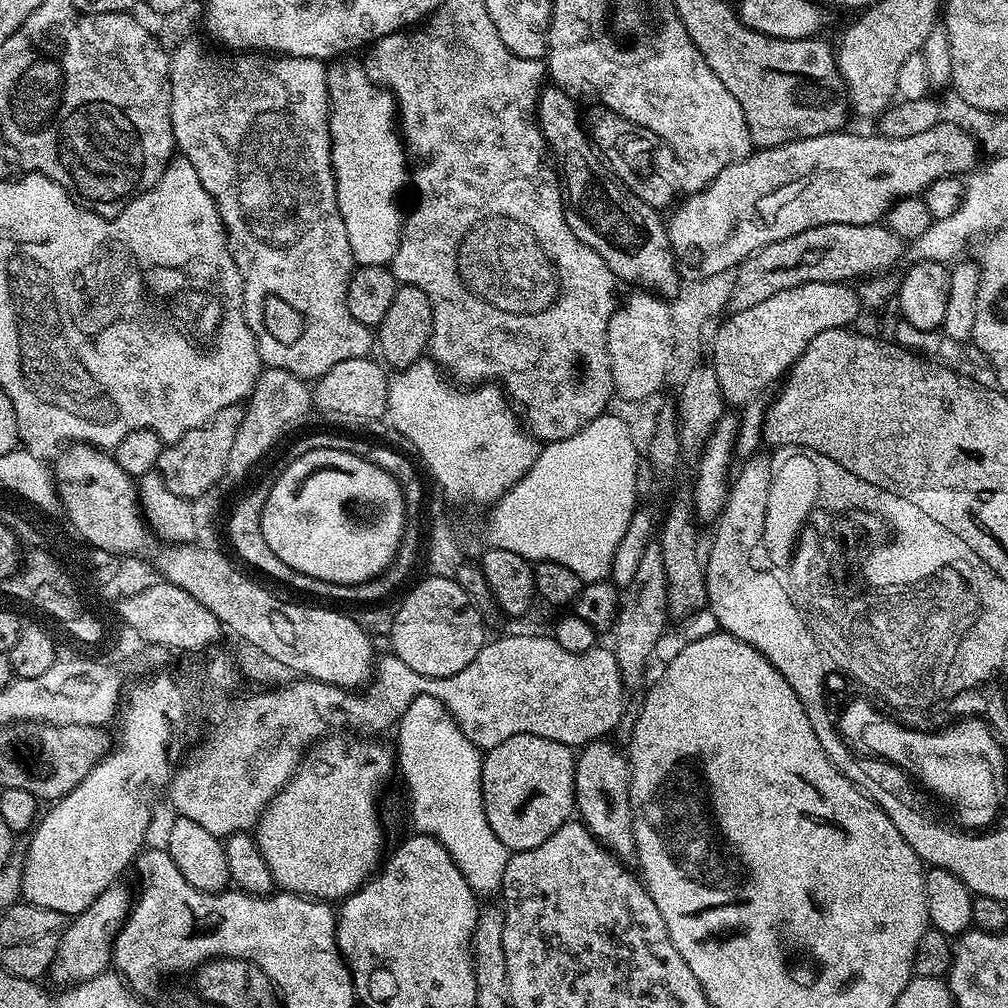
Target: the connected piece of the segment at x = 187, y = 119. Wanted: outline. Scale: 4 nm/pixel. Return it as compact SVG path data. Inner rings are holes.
M187 38L175 45L170 52L170 67L168 69L168 77L172 79L172 129L174 130L174 138L176 139L176 147L179 155L184 156L190 162L190 166L194 166L194 171L198 173L198 178L202 181L202 186L206 186L206 194L210 194L210 198L214 198L214 202L218 206L218 214L224 223L224 229L228 235L228 245L232 251L234 262L238 266L238 270L242 274L242 282L244 283L244 313L246 314L246 322L250 326L250 330L256 339L258 346L258 354L261 361L269 368L281 368L282 370L290 370L290 374L301 376L306 381L312 382L317 378L326 374L326 370L330 370L330 366L338 366L338 362L346 362L346 358L362 358L371 353L374 348L374 332L371 327L362 322L358 322L358 318L354 318L354 314L350 314L350 306L346 306L346 290L348 283L354 271L354 261L352 251L350 250L350 238L346 238L346 226L342 222L342 214L338 210L338 198L336 197L336 175L332 169L332 135L330 134L330 126L328 125L328 69L325 61L315 60L314 58L302 58L301 56L281 56L279 54L269 54L266 52L253 52L251 50L216 50L220 52L211 52L208 48L203 48L195 38Z

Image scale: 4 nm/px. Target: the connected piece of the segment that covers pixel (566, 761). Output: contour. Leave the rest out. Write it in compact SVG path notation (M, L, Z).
M514 734L506 742L487 749L482 756L482 802L490 830L506 846L509 853L525 852L542 846L558 826L573 819L576 806L576 756L569 745L538 738L538 734Z

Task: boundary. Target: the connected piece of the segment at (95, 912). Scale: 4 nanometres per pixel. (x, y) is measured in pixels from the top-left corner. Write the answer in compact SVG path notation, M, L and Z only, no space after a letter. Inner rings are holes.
M123 883L111 884L105 892L98 894L86 910L67 921L62 942L56 951L56 957L50 969L50 976L57 980L57 985L71 986L81 984L98 974L109 971L112 964L112 950L116 936L124 928L129 911L134 903L133 893L123 888Z

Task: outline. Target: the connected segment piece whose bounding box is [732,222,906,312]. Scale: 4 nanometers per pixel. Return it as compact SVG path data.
M880 222L862 226L814 226L810 230L802 230L802 234L770 242L770 246L759 248L741 264L736 265L732 280L732 305L736 312L741 312L750 306L758 306L758 302L766 302L766 298L774 298L774 294L800 288L804 284L838 284L850 282L854 276L876 278L884 274L880 272L890 271L900 259L903 261L905 256L905 241L899 240Z

